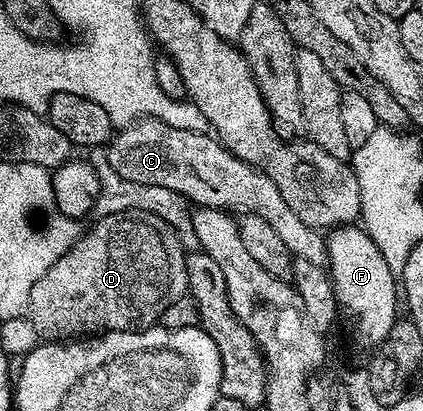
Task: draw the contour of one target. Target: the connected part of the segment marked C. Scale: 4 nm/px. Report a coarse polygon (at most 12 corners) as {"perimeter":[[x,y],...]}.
{"perimeter":[[144,117],[108,143],[108,169],[201,208],[263,216],[294,259],[326,239],[275,180],[208,133]]}

